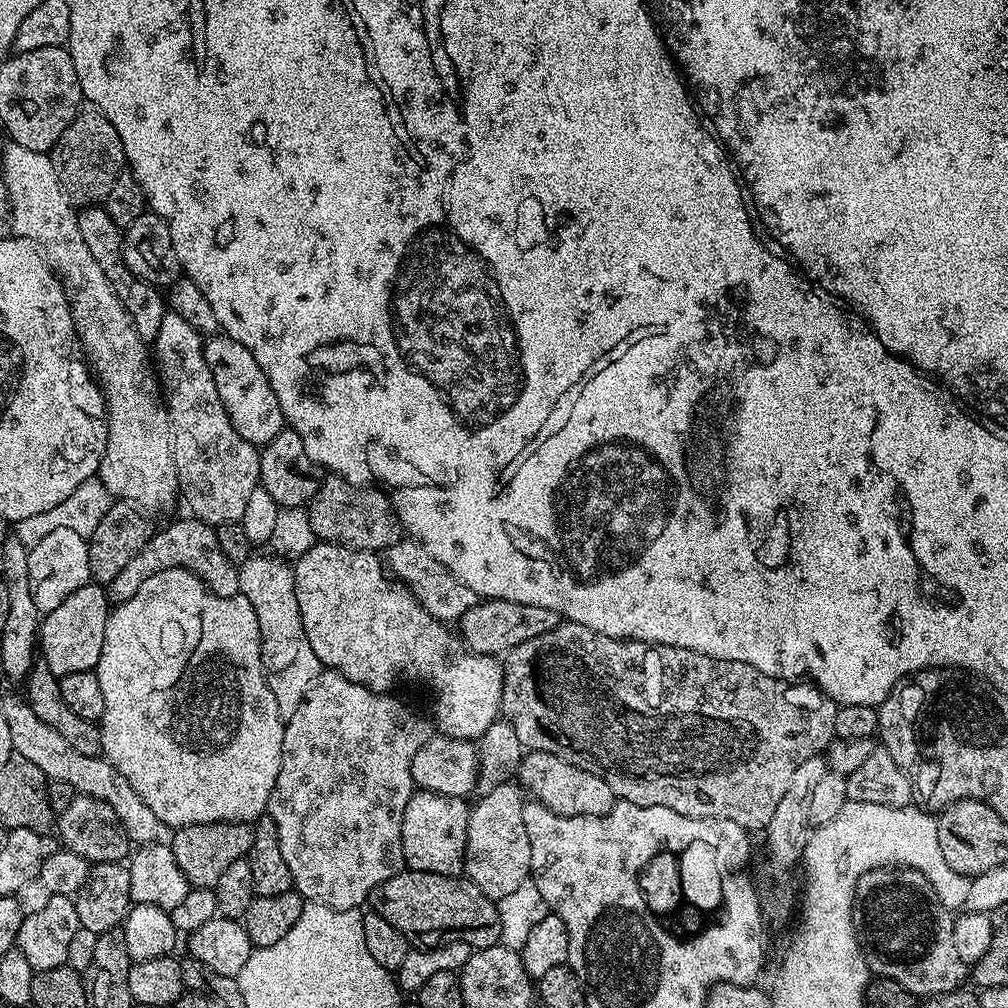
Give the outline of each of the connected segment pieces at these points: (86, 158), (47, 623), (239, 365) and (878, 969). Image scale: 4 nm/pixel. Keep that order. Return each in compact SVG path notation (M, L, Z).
M91 106L81 107L70 126L66 126L66 130L62 130L56 139L56 146L50 155L66 194L76 206L96 206L103 202L118 174L126 168L118 130L114 130L109 120Z
M90 582L82 586L82 590L74 590L66 602L50 610L41 619L38 652L43 664L58 677L93 671L98 658L102 658L102 638L106 638L109 611L108 594L101 585Z
M223 334L209 335L204 341L204 353L206 366L210 366L210 374L214 374L214 386L218 386L218 398L222 398L222 406L232 420L234 430L238 430L246 442L263 446L285 431L282 406L278 406L274 390L270 390L270 382L266 374L262 374L262 366L254 362L254 354L250 354L242 342Z
M889 866L871 868L856 883L856 898L852 909L852 922L856 925L856 937L860 939L860 949L868 963L868 971L873 977L887 978L898 982L906 991L917 998L929 998L954 992L970 976L969 965L958 958L954 946L954 916L949 905L943 904L930 882L918 870L910 866Z

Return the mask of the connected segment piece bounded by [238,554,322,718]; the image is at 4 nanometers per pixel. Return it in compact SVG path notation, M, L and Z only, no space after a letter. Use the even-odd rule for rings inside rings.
M253 554L245 564L239 565L238 586L240 595L246 597L250 606L254 606L254 614L258 614L264 677L270 686L270 694L274 694L274 702L278 702L281 716L287 718L298 710L298 702L302 702L306 690L314 678L318 678L322 665L302 626L293 565L275 554L267 555Z

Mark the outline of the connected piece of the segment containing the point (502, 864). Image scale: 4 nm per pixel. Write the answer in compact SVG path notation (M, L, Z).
M512 782L483 793L479 798L481 800L471 805L468 814L463 875L472 880L482 894L498 902L517 886L522 886L532 870L530 838L526 838L526 822L522 822L526 800L521 789Z

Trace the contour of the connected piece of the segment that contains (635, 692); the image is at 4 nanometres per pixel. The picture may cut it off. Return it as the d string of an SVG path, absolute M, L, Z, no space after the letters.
M561 622L554 630L546 630L546 634L538 634L538 638L530 638L530 642L514 646L503 657L502 667L504 681L500 711L503 719L514 726L514 734L518 734L518 742L524 749L549 752L602 778L602 782L610 786L617 801L625 800L643 808L662 806L694 818L722 818L738 822L738 826L745 830L767 829L770 818L774 818L774 809L778 807L778 802L782 802L798 766L802 766L806 758L821 755L834 738L834 714L838 705L811 682L777 680L770 674L762 674L762 670L754 670L754 666L746 662L719 660L706 654L698 654L694 650L665 644L647 644L645 640L619 640L613 636L598 634L598 630L590 630L590 626L581 624Z

